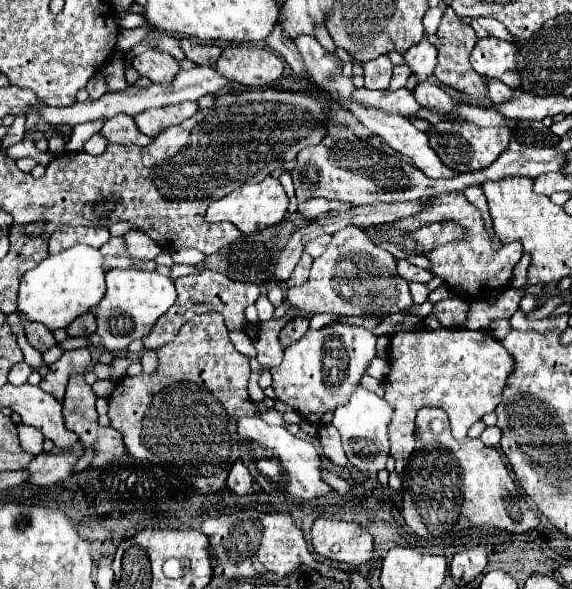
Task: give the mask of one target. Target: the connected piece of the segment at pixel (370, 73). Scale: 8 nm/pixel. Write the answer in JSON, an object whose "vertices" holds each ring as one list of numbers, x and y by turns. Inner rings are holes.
{"vertices":[[388,56,374,58,370,62,362,64,364,68,364,88,368,90,388,90,390,76,392,76,392,62]]}

